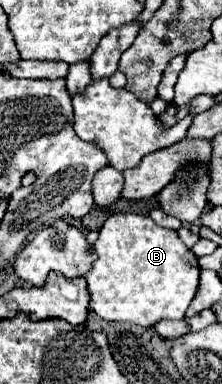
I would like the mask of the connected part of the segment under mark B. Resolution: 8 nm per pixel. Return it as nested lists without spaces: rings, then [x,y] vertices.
[[[111,214],[99,238],[93,244],[99,254],[91,272],[85,274],[89,284],[89,308],[105,320],[129,322],[143,328],[159,320],[183,320],[199,286],[197,256],[179,240],[175,230],[157,226],[149,216]]]

